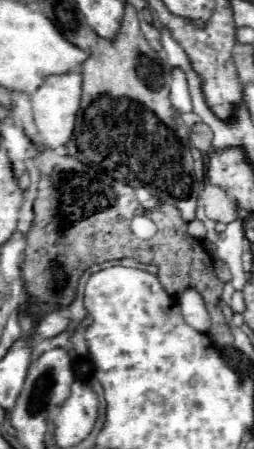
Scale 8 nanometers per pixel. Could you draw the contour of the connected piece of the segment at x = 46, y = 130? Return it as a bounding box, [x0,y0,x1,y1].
[32,66,84,148]

